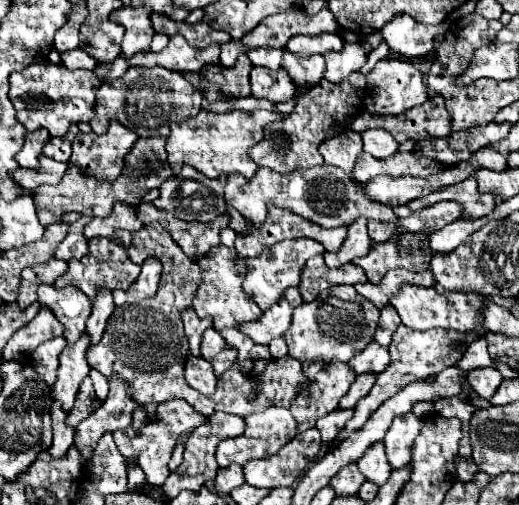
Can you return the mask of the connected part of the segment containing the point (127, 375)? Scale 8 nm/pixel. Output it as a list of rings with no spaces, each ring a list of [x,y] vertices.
[[[149,223],[145,225],[141,231],[133,233],[133,243],[129,247],[129,259],[135,263],[135,265],[141,265],[145,259],[149,257],[157,257],[161,259],[161,265],[163,265],[163,273],[161,273],[161,283],[159,283],[159,289],[157,293],[151,297],[151,299],[143,299],[139,303],[133,303],[133,305],[123,305],[121,309],[115,309],[107,321],[107,327],[105,327],[105,335],[103,339],[95,345],[95,347],[89,347],[87,351],[87,361],[89,361],[89,367],[95,367],[97,371],[101,371],[107,379],[117,373],[121,377],[121,381],[113,383],[109,381],[109,395],[105,399],[105,403],[93,411],[93,415],[89,415],[89,419],[85,419],[83,423],[79,423],[79,427],[75,429],[75,447],[81,451],[81,457],[83,457],[83,473],[89,471],[89,465],[91,465],[91,457],[93,457],[93,449],[97,447],[97,441],[105,435],[105,433],[113,433],[113,431],[119,431],[119,429],[127,429],[131,425],[131,413],[135,409],[135,405],[149,405],[149,403],[163,403],[163,401],[169,401],[169,399],[185,399],[189,405],[195,407],[197,413],[209,417],[213,415],[215,411],[225,411],[225,413],[233,413],[233,415],[249,415],[251,413],[251,407],[255,403],[249,401],[249,391],[253,387],[253,383],[239,371],[239,365],[235,363],[233,367],[229,367],[223,377],[218,378],[217,390],[215,395],[209,399],[209,397],[203,397],[199,395],[195,389],[191,389],[184,379],[184,367],[189,355],[189,343],[185,339],[185,333],[183,333],[183,323],[181,323],[181,311],[185,307],[191,305],[195,293],[197,293],[197,287],[201,283],[201,269],[195,261],[191,261],[179,247],[177,243],[173,243],[171,235],[159,225],[159,223]]]

